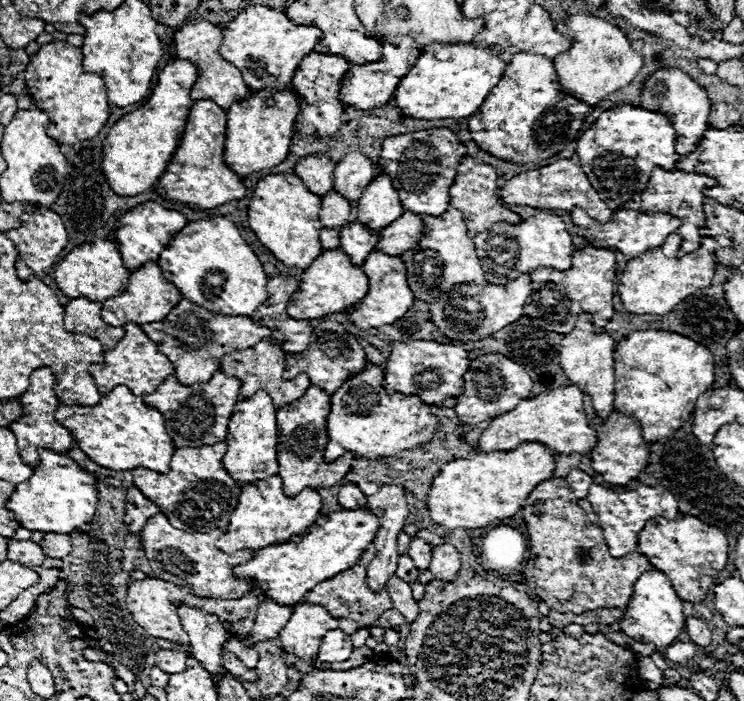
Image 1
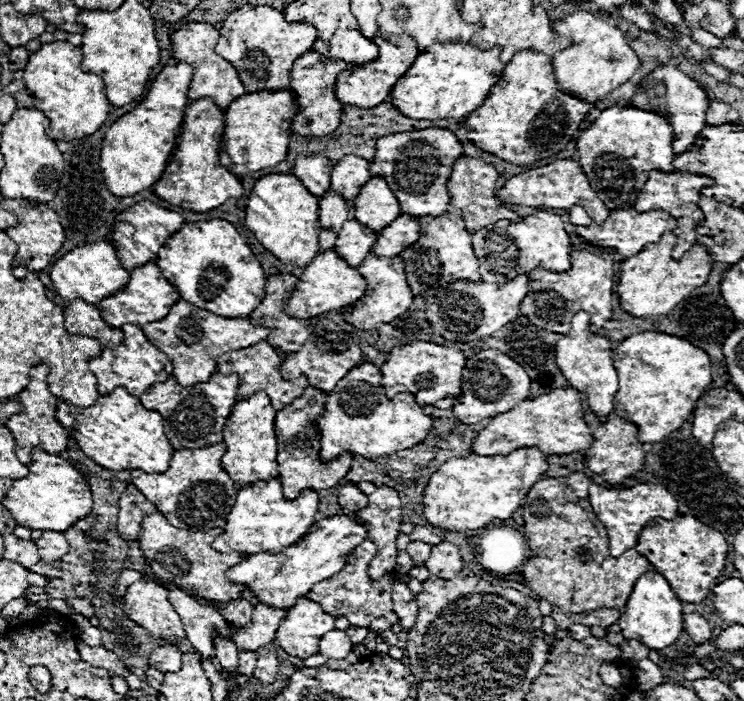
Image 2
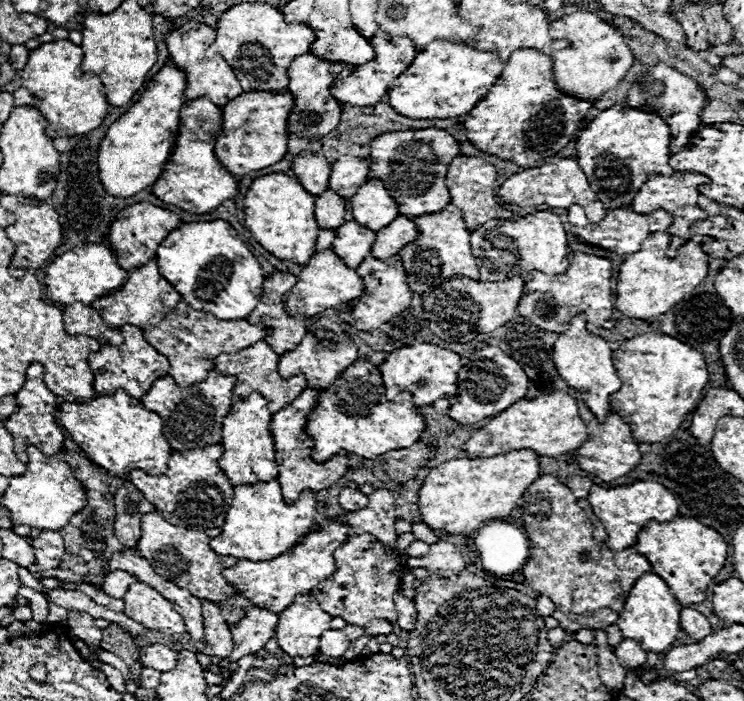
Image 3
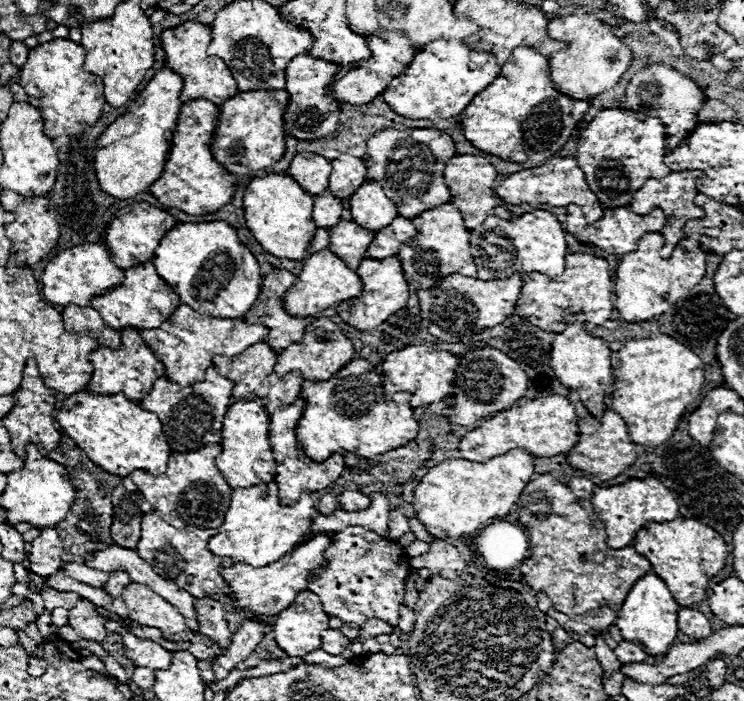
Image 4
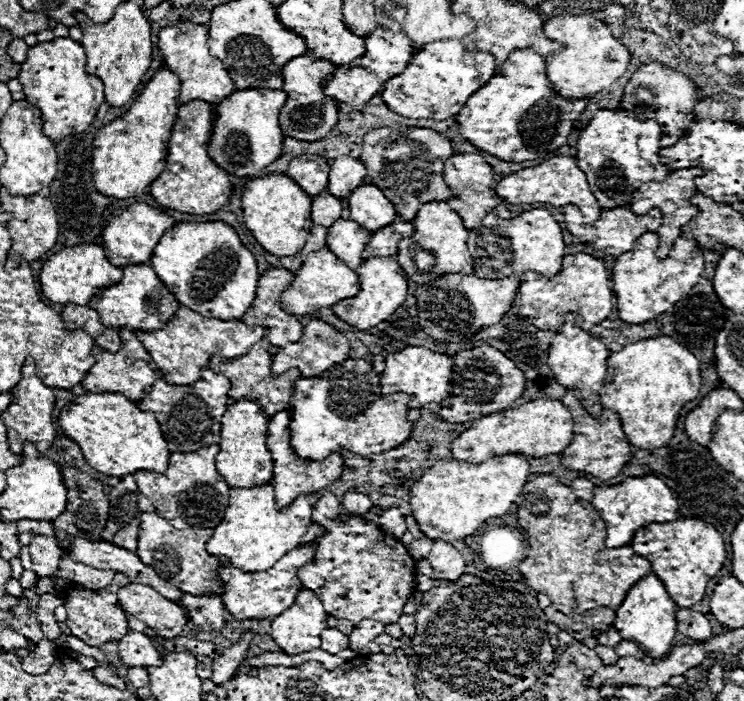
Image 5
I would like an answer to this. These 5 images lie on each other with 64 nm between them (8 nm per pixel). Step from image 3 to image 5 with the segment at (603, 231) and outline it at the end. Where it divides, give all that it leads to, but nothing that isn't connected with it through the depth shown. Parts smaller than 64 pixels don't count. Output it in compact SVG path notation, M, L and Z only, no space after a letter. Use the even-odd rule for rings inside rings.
M568 204L564 206L564 224L562 224L572 236L576 236L582 244L590 242L596 250L602 250L610 256L620 256L622 252L628 252L636 238L640 238L644 232L656 232L658 226L662 226L662 212L660 210L650 210L644 216L636 216L630 208L612 208L612 212L600 214L600 218L594 224L584 224L582 214L576 206Z

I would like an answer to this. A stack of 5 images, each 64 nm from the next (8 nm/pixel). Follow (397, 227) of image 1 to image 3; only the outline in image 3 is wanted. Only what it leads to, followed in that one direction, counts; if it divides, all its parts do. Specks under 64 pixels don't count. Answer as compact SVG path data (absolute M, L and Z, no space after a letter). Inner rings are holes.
M398 216L396 220L392 220L392 224L388 224L388 228L382 228L380 232L376 232L376 240L372 244L370 254L374 258L396 256L400 248L416 240L416 236L418 236L416 224L406 216Z

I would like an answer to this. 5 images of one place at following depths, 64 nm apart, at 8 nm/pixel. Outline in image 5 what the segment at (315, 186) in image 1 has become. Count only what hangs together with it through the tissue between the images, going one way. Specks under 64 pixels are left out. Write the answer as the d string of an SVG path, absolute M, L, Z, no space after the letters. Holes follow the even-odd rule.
M302 154L290 160L286 176L290 176L308 196L316 196L326 190L330 164L318 154Z

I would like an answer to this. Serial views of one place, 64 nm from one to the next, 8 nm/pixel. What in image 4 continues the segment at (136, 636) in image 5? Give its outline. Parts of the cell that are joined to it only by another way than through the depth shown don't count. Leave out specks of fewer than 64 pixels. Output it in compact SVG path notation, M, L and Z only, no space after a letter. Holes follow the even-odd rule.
M113 620L106 622L104 626L107 630L122 635L124 654L134 666L146 666L146 668L152 668L152 670L168 668L172 654L168 650L164 650L160 644L134 636L132 632L128 632L128 629Z

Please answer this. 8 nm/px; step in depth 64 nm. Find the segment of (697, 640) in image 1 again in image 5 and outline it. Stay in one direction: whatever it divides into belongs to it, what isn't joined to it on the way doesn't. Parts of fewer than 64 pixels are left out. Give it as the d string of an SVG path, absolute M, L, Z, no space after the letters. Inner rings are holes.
M680 608L676 612L676 622L678 622L678 632L692 638L692 640L708 640L712 636L710 622L702 612L690 610L690 608Z

